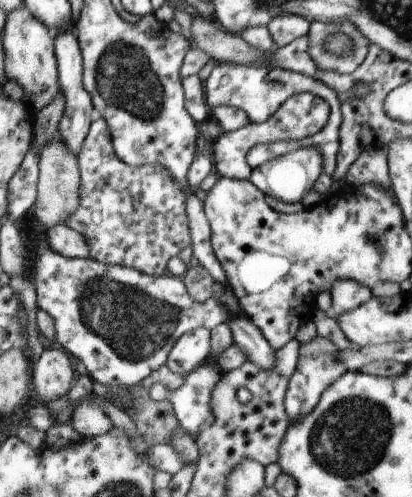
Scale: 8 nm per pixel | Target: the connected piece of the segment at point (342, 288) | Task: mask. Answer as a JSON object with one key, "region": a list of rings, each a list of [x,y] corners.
{"region":[[[337,280],[331,284],[329,292],[331,292],[333,318],[361,306],[363,302],[367,302],[373,296],[371,288],[355,282],[355,280]]]}

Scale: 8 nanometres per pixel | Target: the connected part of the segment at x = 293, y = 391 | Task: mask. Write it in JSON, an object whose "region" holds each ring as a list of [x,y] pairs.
{"region":[[[319,336],[313,338],[309,344],[299,346],[299,362],[285,392],[285,414],[289,426],[293,426],[293,422],[299,422],[303,416],[307,416],[319,404],[323,390],[329,388],[339,376],[347,372],[347,368],[333,358],[335,350],[337,348],[333,348],[333,344],[327,338],[319,338]]]}

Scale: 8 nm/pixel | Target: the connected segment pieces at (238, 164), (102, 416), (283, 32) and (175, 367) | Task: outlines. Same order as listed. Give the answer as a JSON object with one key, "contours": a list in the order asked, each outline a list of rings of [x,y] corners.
{"contours":[[[[295,94],[291,98],[287,98],[281,108],[263,124],[247,124],[235,132],[227,132],[221,134],[213,144],[207,146],[207,152],[213,154],[215,158],[215,168],[217,168],[217,176],[219,178],[229,178],[229,180],[247,180],[251,176],[251,168],[247,164],[247,152],[257,146],[257,144],[273,144],[273,142],[295,142],[295,140],[303,140],[309,138],[313,134],[317,134],[329,120],[329,104],[315,96],[315,94]]],[[[85,396],[83,402],[79,402],[79,406],[75,406],[71,410],[71,420],[69,426],[79,434],[79,438],[83,440],[91,440],[95,436],[103,436],[107,434],[113,424],[107,418],[107,414],[101,410],[101,406],[93,400],[91,396]]],[[[277,16],[265,28],[271,40],[275,42],[275,48],[283,48],[293,40],[307,36],[311,24],[307,18],[301,18],[301,16]]],[[[197,328],[193,332],[179,336],[179,340],[173,342],[165,366],[175,374],[187,376],[197,366],[201,366],[209,358],[209,354],[211,354],[211,330]]]]}

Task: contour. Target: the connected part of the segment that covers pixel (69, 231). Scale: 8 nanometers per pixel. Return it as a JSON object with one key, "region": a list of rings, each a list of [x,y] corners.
{"region":[[[59,224],[45,230],[45,238],[49,242],[49,248],[55,254],[61,254],[65,258],[75,258],[75,260],[85,260],[89,256],[89,246],[85,238],[73,228],[69,228],[67,224]]]}

